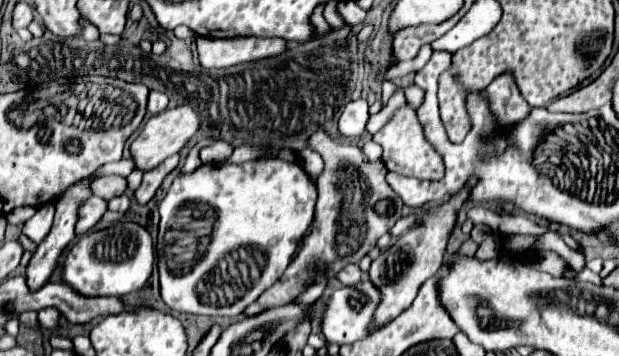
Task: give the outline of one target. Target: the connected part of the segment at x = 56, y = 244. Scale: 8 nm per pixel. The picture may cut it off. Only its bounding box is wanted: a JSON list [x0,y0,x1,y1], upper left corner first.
[27,178,91,290]

